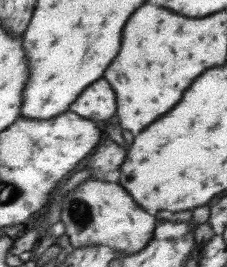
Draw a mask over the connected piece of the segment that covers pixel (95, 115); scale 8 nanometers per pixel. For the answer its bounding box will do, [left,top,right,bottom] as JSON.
[69,80,115,120]

